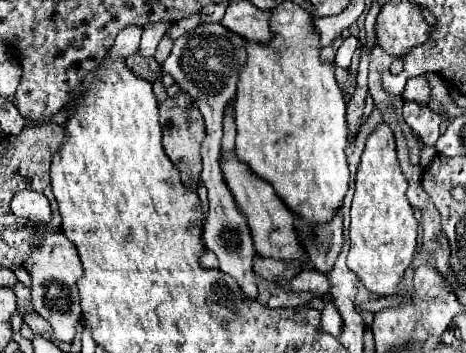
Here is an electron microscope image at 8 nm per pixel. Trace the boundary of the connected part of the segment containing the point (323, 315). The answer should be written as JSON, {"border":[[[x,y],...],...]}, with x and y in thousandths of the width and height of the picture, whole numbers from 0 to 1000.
{"border":[[[695,844],[695,873],[687,884],[687,907],[691,907],[687,929],[682,929],[687,946],[704,941],[708,952],[721,952],[730,941],[730,929],[734,929],[734,895],[721,884],[712,850],[704,850],[704,844]]]}

